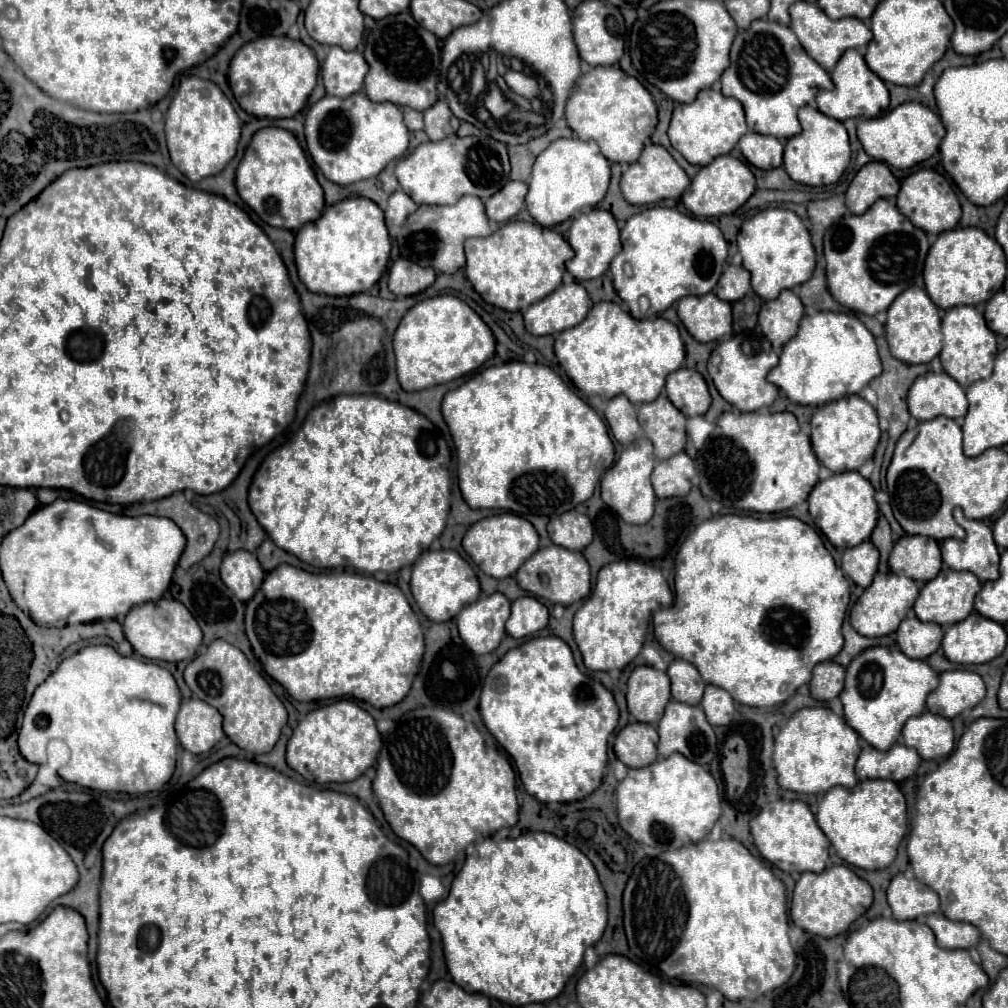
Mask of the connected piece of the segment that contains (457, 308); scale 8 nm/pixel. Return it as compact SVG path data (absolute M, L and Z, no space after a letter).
M435 296L415 304L401 320L393 336L397 376L407 392L425 390L477 370L495 354L491 328L455 296Z

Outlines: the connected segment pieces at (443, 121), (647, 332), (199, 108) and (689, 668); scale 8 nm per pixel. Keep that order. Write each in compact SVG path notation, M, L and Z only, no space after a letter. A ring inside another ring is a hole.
M443 100L435 102L423 114L425 114L425 132L429 140L441 140L441 138L453 136L459 128L459 120L453 116L449 104Z
M597 302L589 310L585 322L563 330L555 340L555 356L587 398L613 398L617 394L627 396L633 404L653 402L669 372L677 370L685 360L685 346L679 328L665 318L637 320L615 302Z
M187 76L181 78L179 90L164 115L163 131L171 162L191 182L197 182L201 178L219 174L236 155L241 122L237 112L233 110L233 104L215 82Z
M673 660L667 668L667 674L671 678L671 696L679 702L697 706L703 698L705 682L697 668L685 660Z

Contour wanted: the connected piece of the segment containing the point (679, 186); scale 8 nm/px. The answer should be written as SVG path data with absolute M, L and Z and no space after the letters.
M647 144L641 152L641 158L633 164L629 164L629 168L623 172L621 178L621 192L625 196L625 200L629 204L653 204L665 198L681 198L681 194L685 192L685 188L689 186L689 176L685 174L685 170L675 162L675 158L659 144Z

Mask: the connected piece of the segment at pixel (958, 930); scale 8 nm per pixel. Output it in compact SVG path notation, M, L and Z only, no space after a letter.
M929 914L925 918L927 926L933 930L937 944L941 948L973 948L979 942L979 932L969 922L955 922L943 914Z

